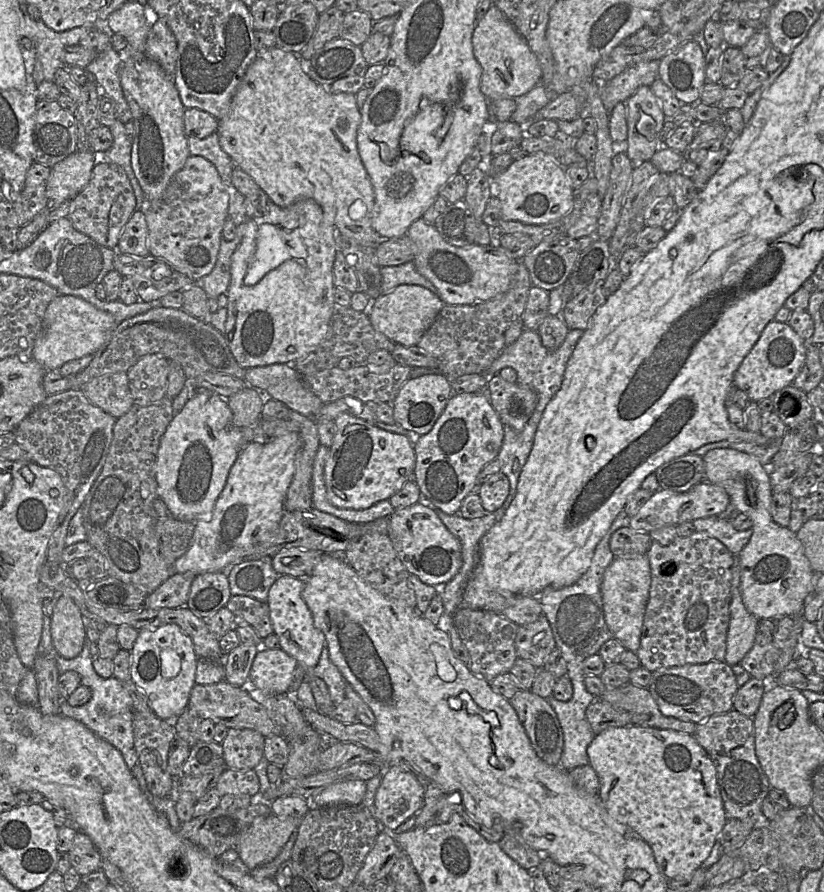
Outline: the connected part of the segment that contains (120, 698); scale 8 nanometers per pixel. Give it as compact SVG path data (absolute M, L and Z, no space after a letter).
M86 634L84 647L77 657L67 659L59 654L55 656L60 675L66 671L76 671L81 677L81 685L89 687L92 691L91 699L82 706L71 706L67 699L61 699L61 713L82 722L96 735L112 744L121 752L127 767L132 770L138 762L134 747L133 717L135 711L132 698L122 681L114 676L103 678L95 671L92 664L90 645L91 642Z

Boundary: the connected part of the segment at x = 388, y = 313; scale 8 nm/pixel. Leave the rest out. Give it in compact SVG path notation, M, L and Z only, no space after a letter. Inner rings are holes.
M400 285L388 294L382 294L370 303L367 315L373 328L396 344L417 346L436 319L444 302L427 288L419 285Z

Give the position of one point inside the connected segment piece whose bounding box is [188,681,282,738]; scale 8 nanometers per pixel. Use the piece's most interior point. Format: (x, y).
(223, 703)

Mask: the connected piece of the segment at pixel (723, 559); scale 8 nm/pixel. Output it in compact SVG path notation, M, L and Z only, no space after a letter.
M696 530L690 536L677 537L668 545L661 545L653 540L646 555L650 564L651 584L640 646L636 651L641 666L654 672L661 668L686 664L723 662L730 621L732 571L736 556L718 539Z

